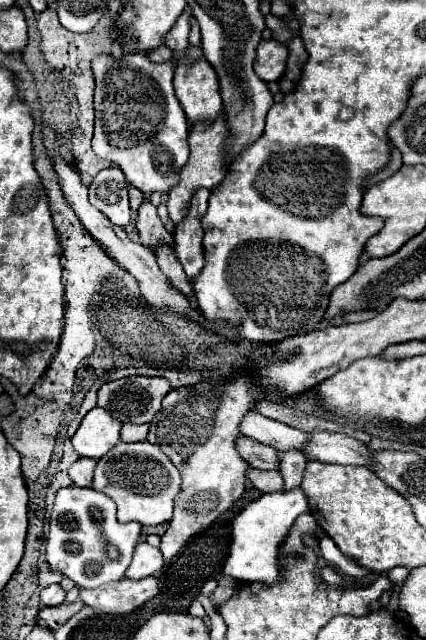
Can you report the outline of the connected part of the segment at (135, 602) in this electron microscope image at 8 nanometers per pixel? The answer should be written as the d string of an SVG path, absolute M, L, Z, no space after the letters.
M145 577L139 581L121 579L115 583L107 583L97 589L81 589L79 599L103 613L111 615L127 615L135 611L139 605L151 601L161 591L161 581L157 577Z

